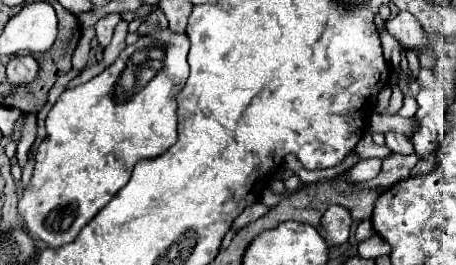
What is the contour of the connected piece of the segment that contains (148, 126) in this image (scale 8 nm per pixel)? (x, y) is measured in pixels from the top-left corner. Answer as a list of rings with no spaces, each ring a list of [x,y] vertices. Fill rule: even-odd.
[[[155,30],[149,36],[141,38],[137,44],[127,46],[115,64],[109,66],[109,70],[103,70],[99,76],[91,78],[89,82],[65,90],[59,100],[53,104],[45,118],[47,138],[37,148],[37,162],[33,170],[33,178],[29,186],[23,190],[23,196],[19,200],[19,212],[25,220],[25,226],[31,234],[35,234],[45,246],[59,248],[63,244],[69,244],[77,238],[79,230],[125,186],[131,178],[131,170],[139,160],[145,158],[157,158],[163,154],[169,146],[177,140],[177,96],[181,88],[185,86],[185,80],[189,76],[189,64],[187,64],[187,52],[189,52],[189,38],[185,34],[175,34],[171,30]],[[143,48],[161,48],[165,52],[163,68],[153,76],[153,80],[139,90],[131,100],[125,100],[121,104],[115,102],[115,84],[121,76],[121,72],[127,66],[127,60]]]

